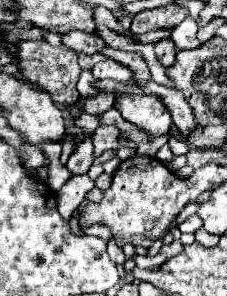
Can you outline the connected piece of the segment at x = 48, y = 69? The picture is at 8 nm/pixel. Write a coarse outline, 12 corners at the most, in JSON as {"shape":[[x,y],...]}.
{"shape":[[47,41],[19,43],[19,73],[71,107],[78,55]]}

